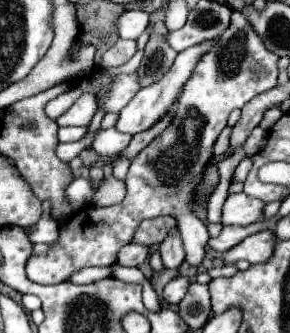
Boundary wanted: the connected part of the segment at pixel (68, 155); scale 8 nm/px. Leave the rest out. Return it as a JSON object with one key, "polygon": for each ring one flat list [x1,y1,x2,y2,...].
{"polygon":[[94,134,90,136,84,136,80,142,70,142,70,144,58,144,56,146,56,156,62,160,62,162,70,162,72,158,76,158,84,148,88,148,94,140]]}

